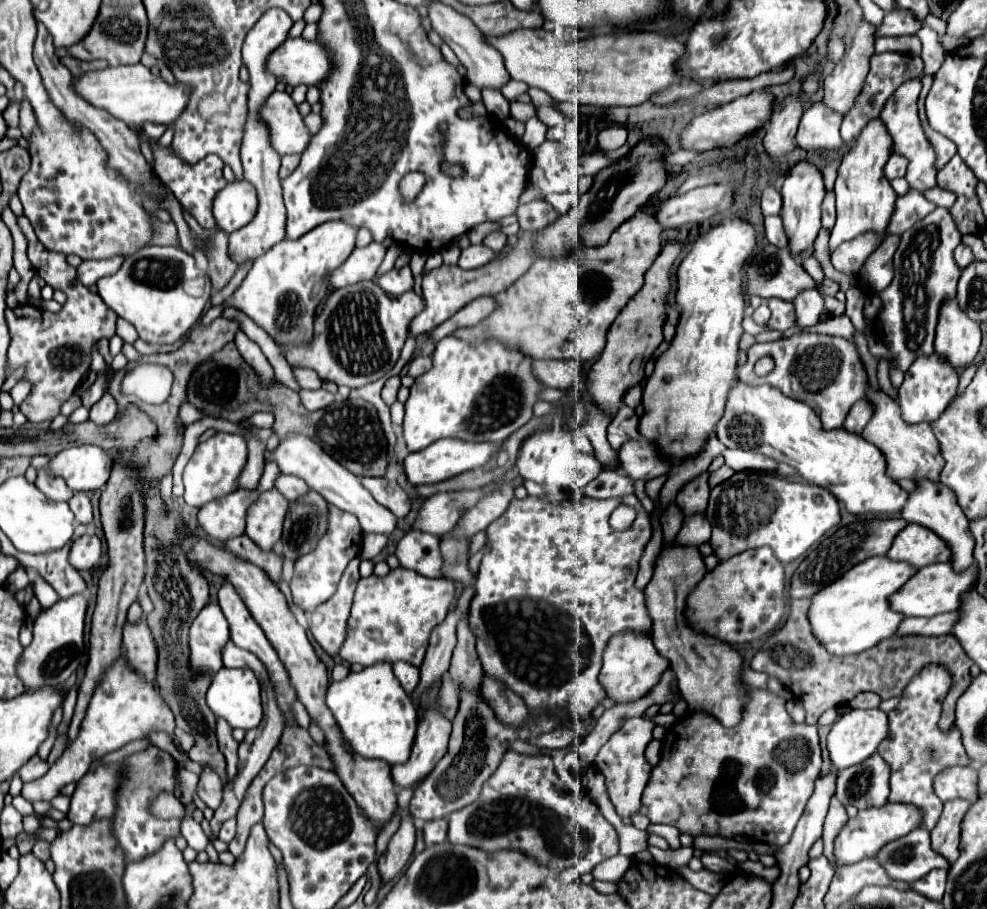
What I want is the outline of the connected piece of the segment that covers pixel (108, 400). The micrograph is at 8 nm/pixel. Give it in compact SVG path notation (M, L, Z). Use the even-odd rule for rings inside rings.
M105 393L101 401L89 409L89 421L93 421L99 427L109 425L115 419L115 415L117 415L117 403L109 393Z

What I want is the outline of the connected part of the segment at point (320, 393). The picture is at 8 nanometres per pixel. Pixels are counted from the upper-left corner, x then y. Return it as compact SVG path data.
M301 389L301 403L307 411L317 411L323 409L327 405L333 403L333 395L325 389L317 389L317 391L309 391L309 389Z

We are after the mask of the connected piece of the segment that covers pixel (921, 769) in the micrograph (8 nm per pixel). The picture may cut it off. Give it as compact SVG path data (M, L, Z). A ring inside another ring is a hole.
M925 667L905 689L899 705L889 713L889 737L879 745L879 755L891 765L891 795L893 803L911 803L917 805L925 817L923 829L933 829L943 803L933 793L933 775L943 771L949 765L969 765L961 735L955 727L947 733L939 731L937 721L941 715L941 703L949 689L949 673L945 667Z

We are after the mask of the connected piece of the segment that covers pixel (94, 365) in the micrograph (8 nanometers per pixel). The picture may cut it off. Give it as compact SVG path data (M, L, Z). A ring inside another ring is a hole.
M93 345L93 349L91 349L91 357L93 357L93 361L91 361L91 369L93 369L95 373L101 373L101 371L107 371L107 377L111 377L113 369L109 369L109 367L107 367L107 363L105 363L103 355L99 353L97 345Z

